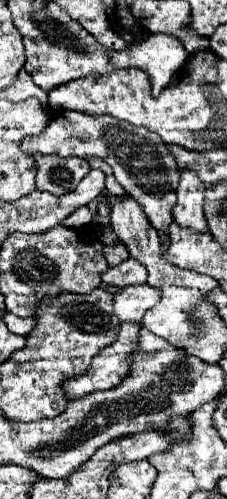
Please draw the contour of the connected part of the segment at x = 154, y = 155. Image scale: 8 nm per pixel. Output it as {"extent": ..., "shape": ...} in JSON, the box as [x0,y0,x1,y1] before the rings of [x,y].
{"extent":[20,111,180,235],"shape":[[[78,111],[56,113],[50,125],[38,137],[26,137],[20,145],[28,153],[56,153],[62,157],[100,157],[112,171],[116,181],[124,191],[134,197],[146,211],[150,223],[168,235],[168,225],[172,223],[172,207],[176,201],[176,187],[180,181],[178,165],[168,153],[168,145],[150,129],[134,127],[128,121],[100,115],[90,117]]]}

